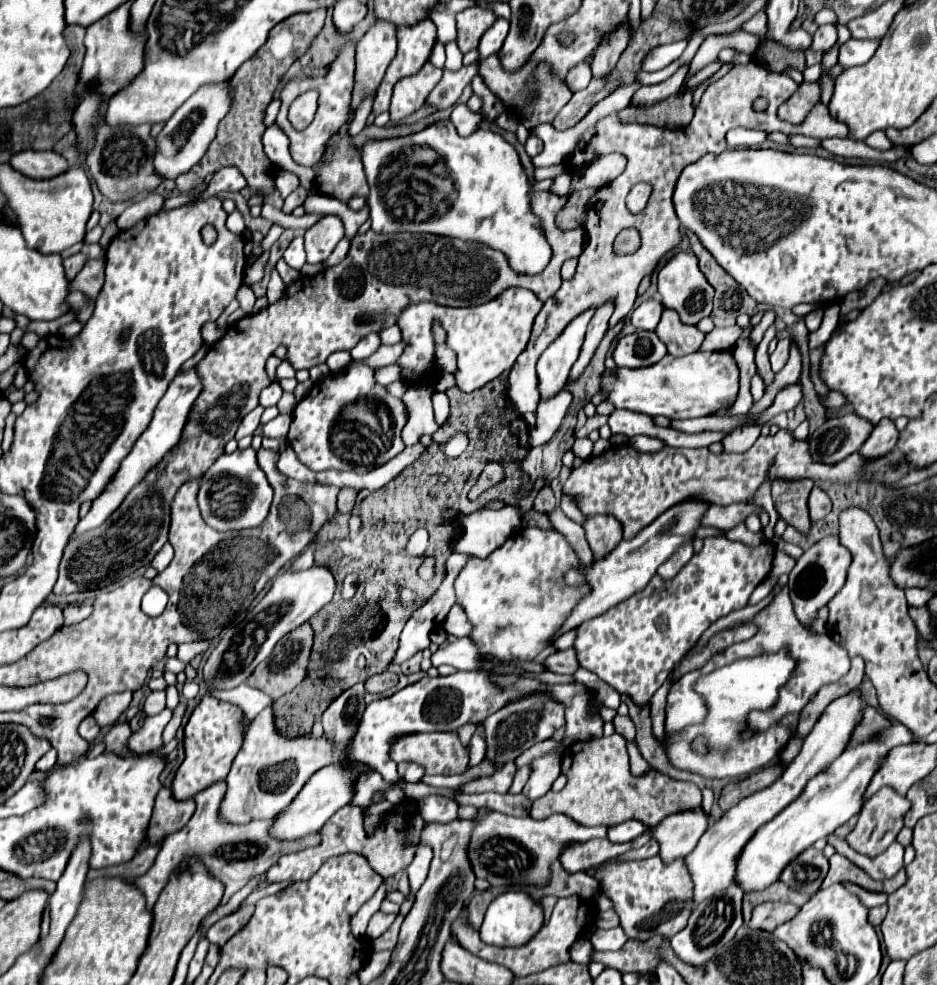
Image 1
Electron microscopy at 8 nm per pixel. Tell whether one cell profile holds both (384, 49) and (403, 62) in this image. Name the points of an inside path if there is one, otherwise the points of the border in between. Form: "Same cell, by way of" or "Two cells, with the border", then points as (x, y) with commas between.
Two cells, with the border (375, 94), (379, 84), (383, 81), (391, 60), (396, 56), (398, 48), (397, 27)

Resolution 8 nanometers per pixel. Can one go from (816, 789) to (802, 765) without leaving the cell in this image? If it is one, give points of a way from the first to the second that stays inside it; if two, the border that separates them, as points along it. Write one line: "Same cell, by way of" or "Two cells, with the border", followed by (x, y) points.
Two cells, with the border (771, 820), (801, 795), (801, 792), (803, 792), (811, 778), (814, 778), (821, 770), (827, 769), (835, 761), (835, 758), (838, 758), (850, 746)

